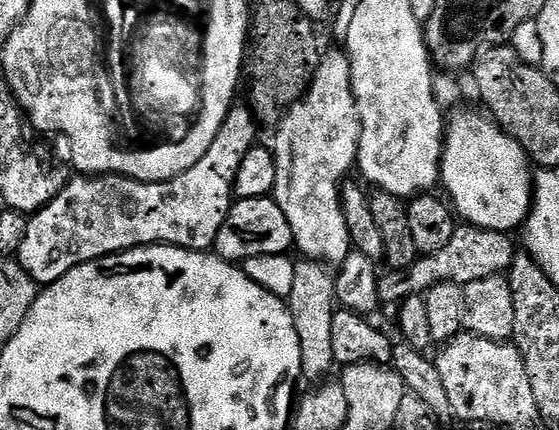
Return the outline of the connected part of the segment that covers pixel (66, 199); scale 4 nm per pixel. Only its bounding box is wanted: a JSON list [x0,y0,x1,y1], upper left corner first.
[17,106,261,285]

